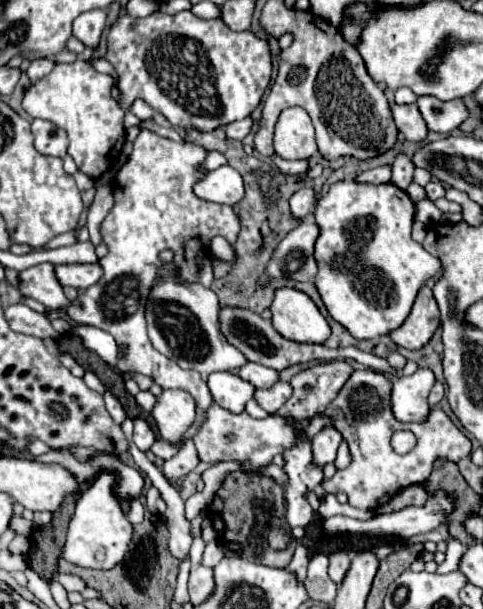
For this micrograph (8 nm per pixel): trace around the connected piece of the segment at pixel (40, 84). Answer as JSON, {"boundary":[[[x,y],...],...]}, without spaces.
{"boundary":[[[58,63],[52,73],[30,85],[22,101],[22,107],[30,117],[48,119],[68,133],[68,155],[90,179],[102,177],[114,165],[114,159],[118,159],[126,141],[126,131],[120,125],[124,111],[112,99],[110,89],[112,77],[98,73],[90,63]]]}

